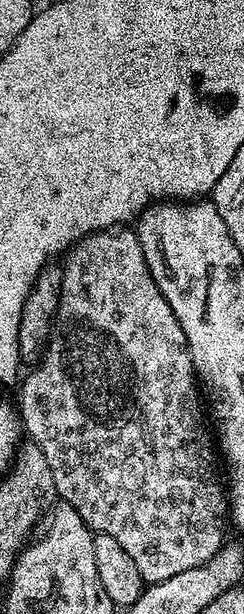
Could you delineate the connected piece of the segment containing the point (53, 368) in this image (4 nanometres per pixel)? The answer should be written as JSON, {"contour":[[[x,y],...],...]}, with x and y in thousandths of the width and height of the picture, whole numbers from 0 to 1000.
{"contour":[[[500,368],[480,375],[373,378],[266,412],[266,423],[270,430],[250,432],[254,464],[238,508],[221,513],[221,531],[201,554],[189,555],[164,590],[143,591],[127,598],[143,599],[111,612],[102,607],[86,621],[90,640],[66,645],[66,663],[82,673],[102,708],[135,721],[156,723],[164,733],[180,733],[180,746],[197,746],[197,759],[213,759],[213,785],[230,785],[238,808],[316,831],[373,866],[459,870],[459,876],[492,883],[508,902],[525,902],[525,909],[557,915],[557,928],[574,928],[598,951],[672,948],[672,941],[709,941],[754,928],[787,928],[885,904],[918,884],[910,858],[934,853],[934,808],[918,800],[914,783],[910,788],[893,783],[893,762],[877,757],[885,723],[869,715],[848,679],[844,684],[828,679],[836,658],[820,650],[816,627],[803,624],[795,591],[775,570],[754,565],[762,546],[754,537],[738,537],[738,524],[721,524],[705,498],[689,498],[672,479],[656,479],[607,440],[607,427],[590,420],[590,407],[566,393],[561,376]]]}

